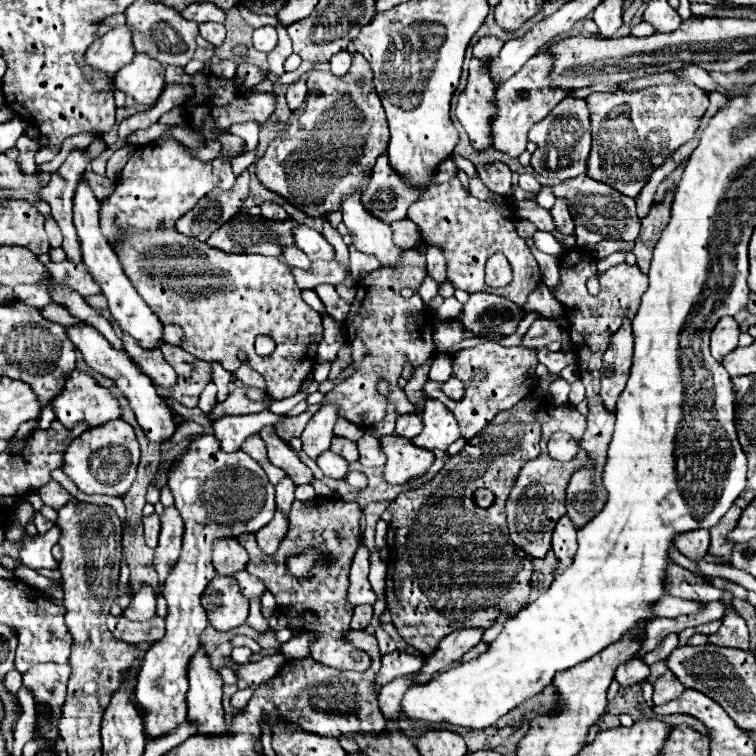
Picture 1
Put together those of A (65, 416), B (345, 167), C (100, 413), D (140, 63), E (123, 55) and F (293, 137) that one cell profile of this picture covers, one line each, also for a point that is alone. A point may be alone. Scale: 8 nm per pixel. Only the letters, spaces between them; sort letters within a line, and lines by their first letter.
A C
B F
D
E

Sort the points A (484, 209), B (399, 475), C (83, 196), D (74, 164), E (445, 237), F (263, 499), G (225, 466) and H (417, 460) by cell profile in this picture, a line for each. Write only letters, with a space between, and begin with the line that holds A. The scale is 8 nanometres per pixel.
A E
B H
C
D
F G

